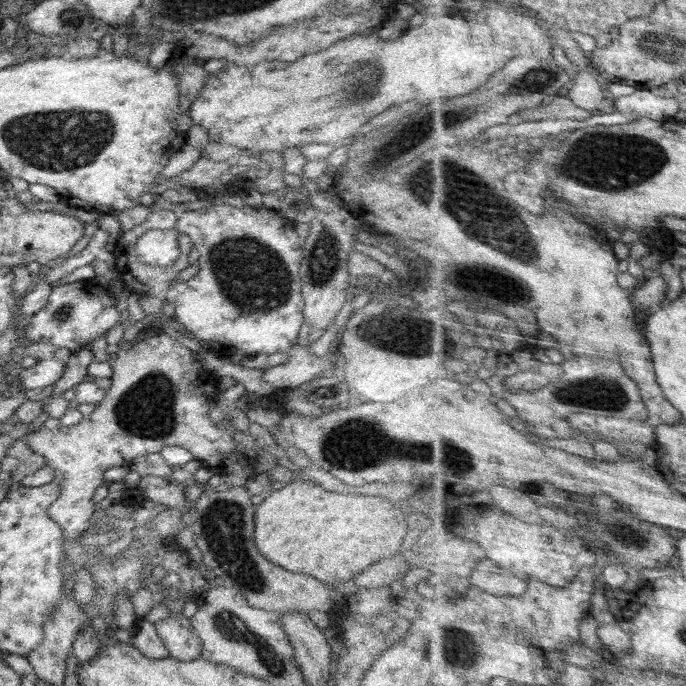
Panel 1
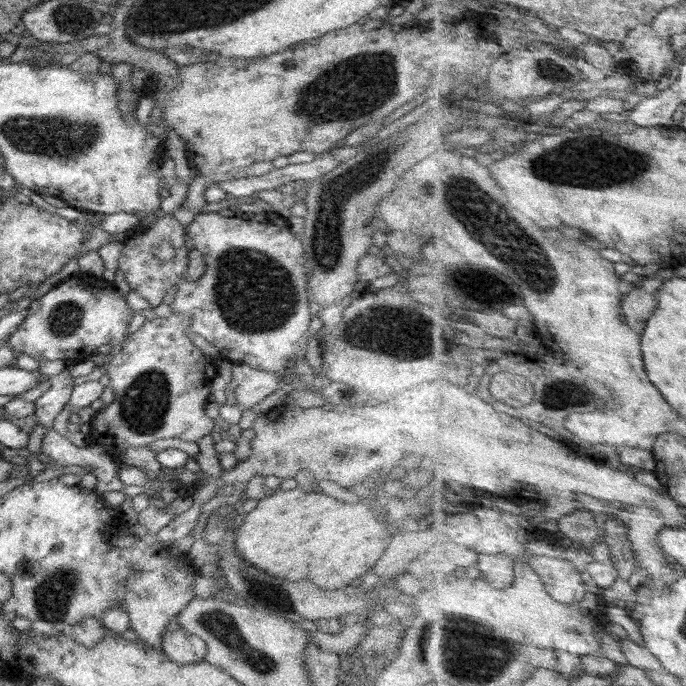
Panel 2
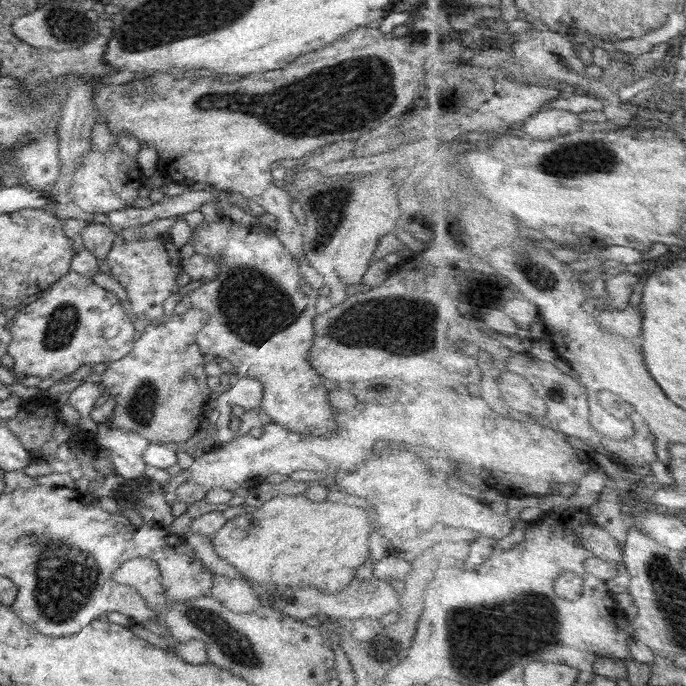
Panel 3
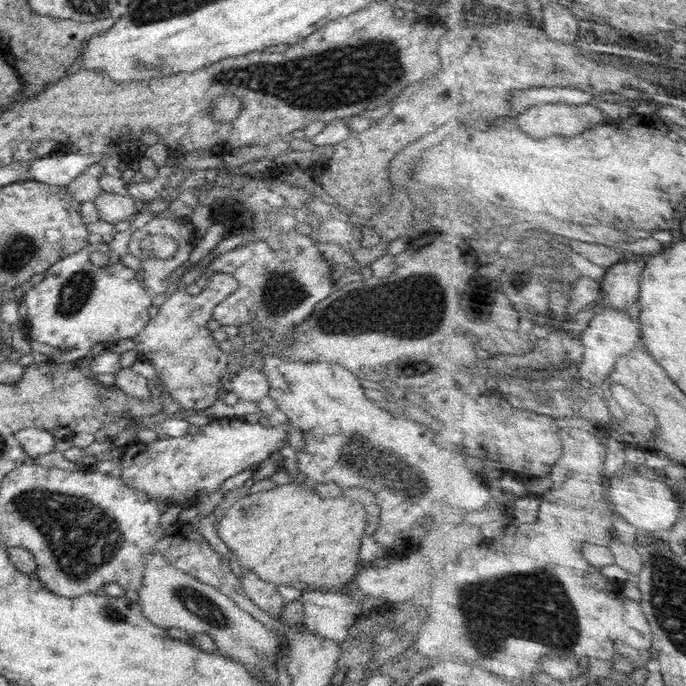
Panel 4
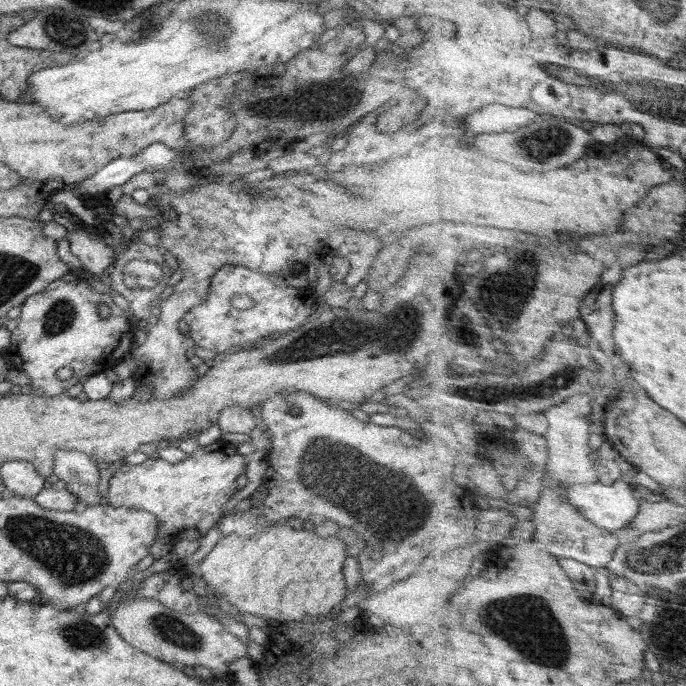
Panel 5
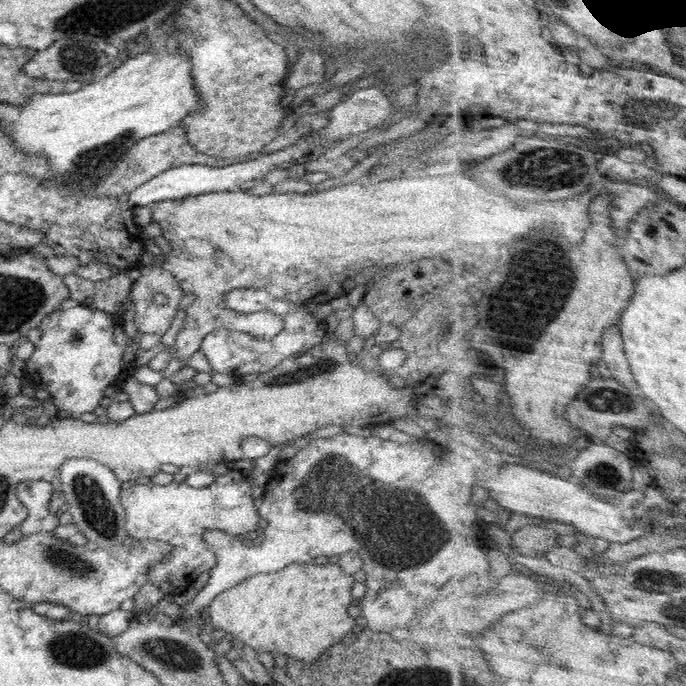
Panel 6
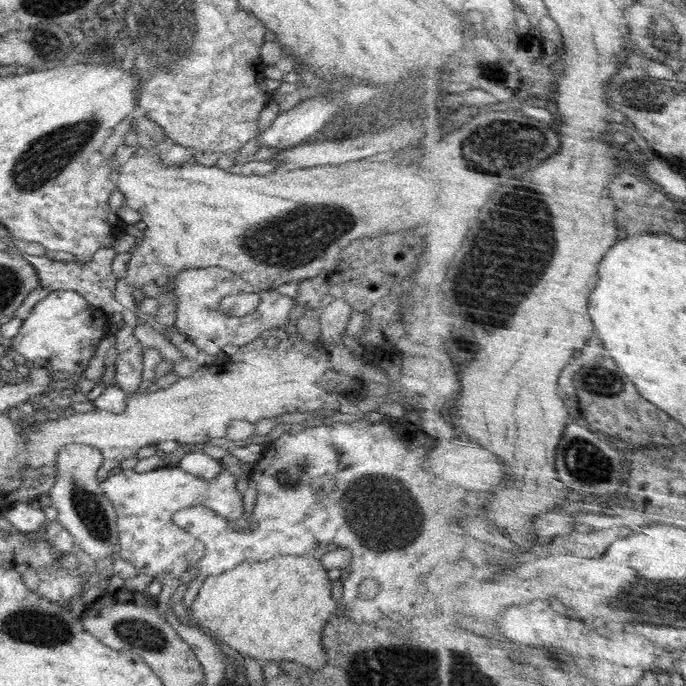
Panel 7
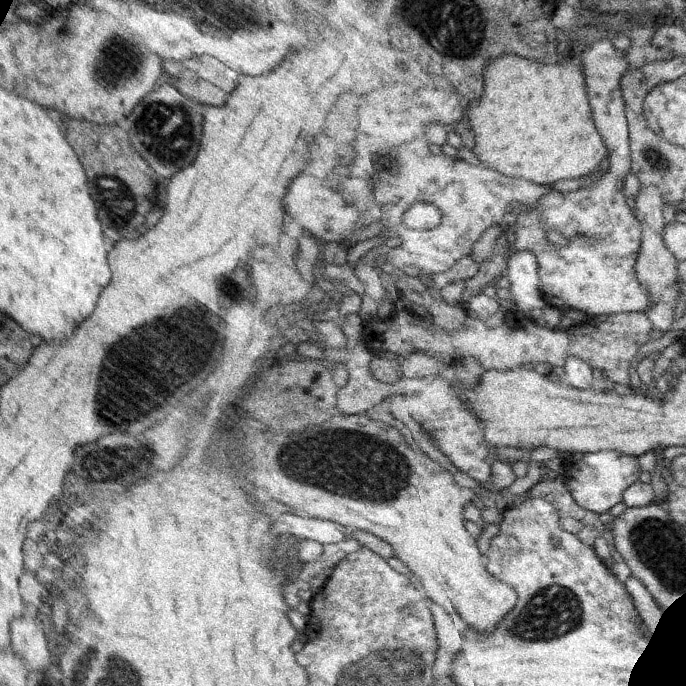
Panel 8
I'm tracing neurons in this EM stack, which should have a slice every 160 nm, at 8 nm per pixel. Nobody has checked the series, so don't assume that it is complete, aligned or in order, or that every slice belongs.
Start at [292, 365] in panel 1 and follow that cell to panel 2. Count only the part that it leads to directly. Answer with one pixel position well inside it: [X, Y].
[254, 386]

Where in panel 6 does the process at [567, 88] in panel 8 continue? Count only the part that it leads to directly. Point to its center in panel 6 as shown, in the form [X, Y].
[300, 612]

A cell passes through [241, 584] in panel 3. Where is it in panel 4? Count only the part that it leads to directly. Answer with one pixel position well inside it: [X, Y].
[263, 594]

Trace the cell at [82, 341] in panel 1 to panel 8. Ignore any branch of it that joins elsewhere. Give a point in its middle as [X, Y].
[596, 481]

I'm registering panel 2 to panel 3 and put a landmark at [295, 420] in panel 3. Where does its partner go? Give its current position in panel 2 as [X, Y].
[291, 425]

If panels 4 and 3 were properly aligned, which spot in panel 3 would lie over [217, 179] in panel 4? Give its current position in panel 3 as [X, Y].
[198, 208]

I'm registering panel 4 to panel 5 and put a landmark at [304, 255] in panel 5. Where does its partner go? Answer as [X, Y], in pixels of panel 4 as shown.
[319, 232]

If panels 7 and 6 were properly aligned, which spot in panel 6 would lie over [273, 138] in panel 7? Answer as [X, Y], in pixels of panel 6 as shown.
[297, 162]

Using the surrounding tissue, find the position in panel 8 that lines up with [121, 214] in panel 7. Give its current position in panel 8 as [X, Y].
[486, 540]

